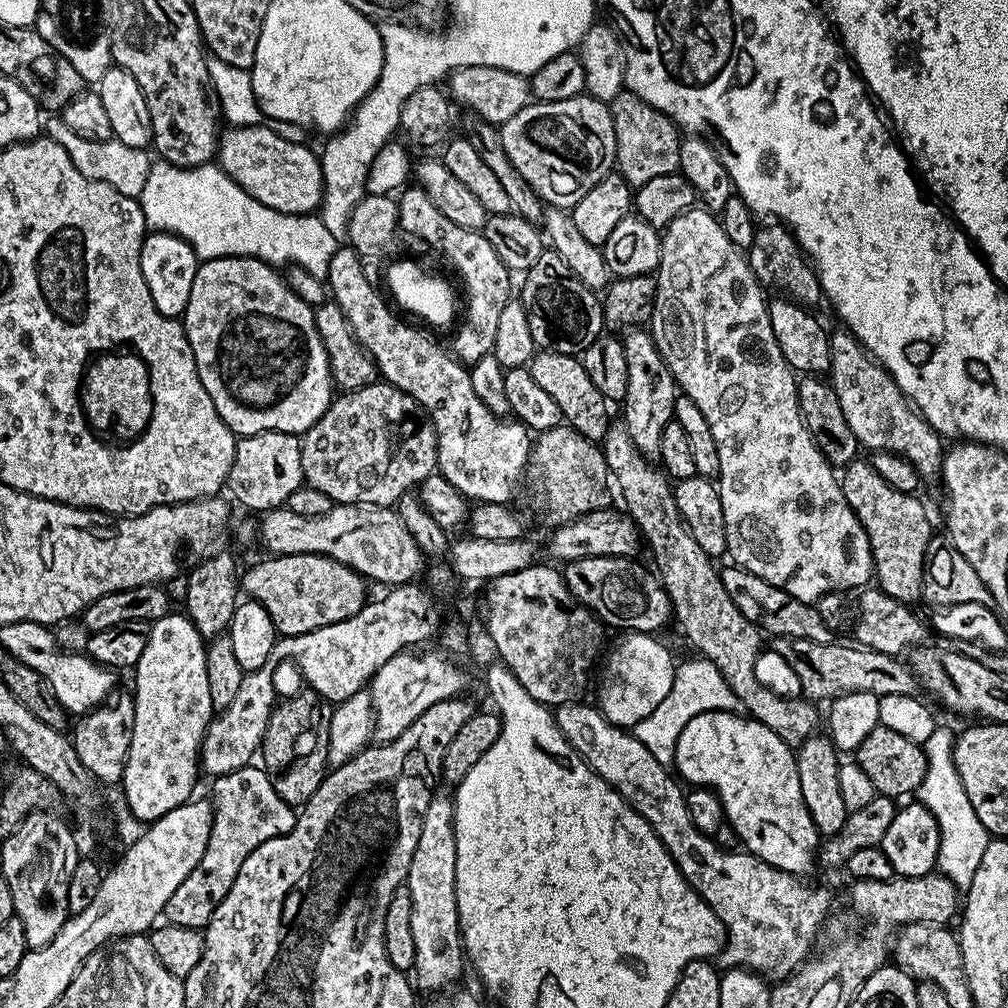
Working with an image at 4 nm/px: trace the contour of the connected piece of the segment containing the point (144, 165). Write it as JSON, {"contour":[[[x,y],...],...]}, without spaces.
{"contour":[[[56,114],[47,117],[46,134],[54,142],[58,142],[58,146],[62,146],[66,154],[70,154],[70,162],[74,162],[74,166],[78,166],[78,170],[81,174],[86,174],[86,178],[94,178],[98,182],[114,186],[118,194],[137,198],[142,194],[142,186],[146,186],[146,178],[153,166],[153,161],[148,160],[149,153],[145,149],[126,146],[126,142],[115,138],[110,140],[82,138],[82,134],[74,134],[74,130],[70,130],[64,119]]]}

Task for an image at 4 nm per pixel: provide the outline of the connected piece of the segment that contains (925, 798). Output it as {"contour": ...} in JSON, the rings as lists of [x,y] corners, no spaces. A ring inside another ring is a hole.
{"contour":[[[937,726],[930,738],[923,742],[925,756],[928,759],[925,777],[918,789],[919,803],[934,814],[940,831],[940,845],[936,868],[939,875],[945,876],[958,890],[966,890],[970,882],[974,882],[974,873],[982,863],[982,854],[986,854],[986,846],[990,839],[988,831],[978,822],[978,814],[974,814],[974,806],[970,806],[970,798],[966,798],[966,790],[962,790],[962,782],[958,778],[958,770],[954,766],[952,745],[954,732],[944,726]]]}

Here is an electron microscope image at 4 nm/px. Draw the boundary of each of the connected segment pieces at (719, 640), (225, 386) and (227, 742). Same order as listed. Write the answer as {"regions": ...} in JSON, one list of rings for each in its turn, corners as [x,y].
{"regions":[[[[623,422],[609,423],[602,447],[611,479],[614,481],[615,487],[616,484],[620,487],[620,496],[624,499],[625,504],[623,507],[626,509],[627,515],[631,516],[633,522],[636,523],[647,547],[649,544],[653,554],[656,555],[657,566],[655,565],[655,567],[658,569],[660,582],[668,592],[668,597],[672,599],[672,614],[675,623],[680,623],[685,638],[700,651],[697,653],[703,659],[718,666],[718,670],[726,678],[730,690],[734,690],[734,694],[740,699],[741,709],[751,719],[762,722],[770,730],[774,730],[774,734],[778,734],[778,738],[782,738],[782,742],[786,742],[789,746],[805,744],[810,737],[817,735],[819,728],[816,727],[822,724],[822,716],[816,713],[817,705],[807,698],[791,700],[788,696],[779,696],[774,689],[767,688],[756,677],[756,659],[760,656],[761,629],[751,624],[742,614],[742,610],[738,610],[738,606],[734,606],[730,594],[726,594],[726,586],[722,586],[718,568],[712,565],[715,564],[713,557],[708,556],[706,550],[702,550],[702,546],[698,546],[698,542],[694,542],[690,530],[680,516],[673,485],[663,467],[651,468],[648,465],[651,464],[649,457],[643,456],[638,450],[638,446],[634,446],[634,438],[630,438],[630,430]]],[[[223,256],[217,260],[205,260],[197,267],[194,274],[194,286],[190,286],[190,302],[186,302],[186,310],[182,317],[184,333],[194,354],[198,378],[202,386],[206,386],[206,394],[210,394],[210,402],[214,402],[222,422],[226,422],[226,426],[236,433],[237,437],[253,436],[259,432],[285,432],[291,436],[300,436],[306,430],[310,430],[318,410],[329,408],[334,399],[332,363],[328,361],[328,351],[314,322],[313,305],[305,302],[293,290],[291,283],[285,277],[283,280],[276,272],[279,271],[273,265],[267,260],[259,260],[257,256]]],[[[271,663],[263,664],[258,670],[245,672],[242,687],[228,708],[219,709],[208,722],[204,732],[204,743],[200,746],[200,768],[208,778],[225,776],[253,763],[252,755],[261,751],[266,726],[272,717],[272,709],[278,703],[278,695],[272,689]]]]}

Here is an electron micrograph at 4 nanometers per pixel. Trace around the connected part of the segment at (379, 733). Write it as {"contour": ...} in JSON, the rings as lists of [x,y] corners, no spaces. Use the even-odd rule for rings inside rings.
{"contour":[[[416,650],[399,652],[393,660],[383,664],[372,676],[370,691],[372,709],[376,712],[374,736],[377,741],[387,742],[398,738],[434,702],[449,700],[452,696],[463,693],[464,672],[443,651],[424,652],[419,656]]]}

